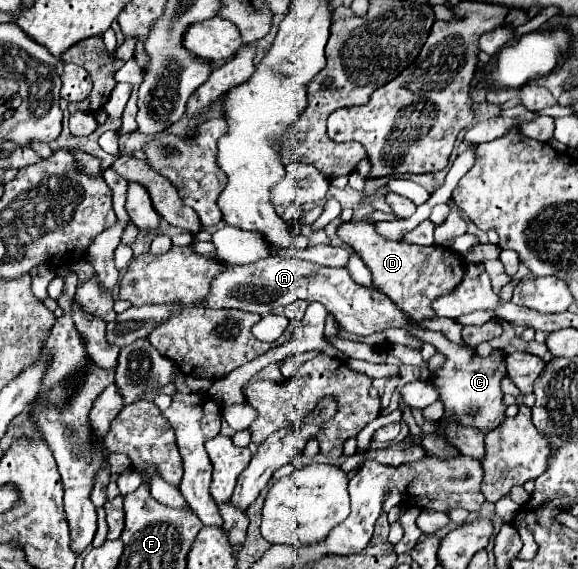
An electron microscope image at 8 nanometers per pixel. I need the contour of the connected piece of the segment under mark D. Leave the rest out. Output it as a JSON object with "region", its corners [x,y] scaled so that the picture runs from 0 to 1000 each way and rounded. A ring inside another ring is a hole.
{"region":[[[609,387],[585,401],[585,415],[602,425],[630,457],[637,475],[644,478],[644,496],[651,506],[657,506],[668,520],[675,520],[709,559],[730,566],[751,559],[747,531],[751,524],[761,524],[765,517],[779,517],[792,496],[799,496],[806,478],[803,453],[765,432],[720,432],[702,429],[696,422],[668,422],[657,411],[651,411],[647,394],[637,387]]]}

